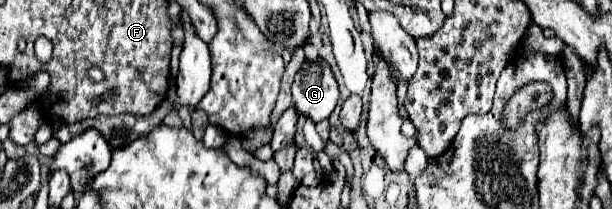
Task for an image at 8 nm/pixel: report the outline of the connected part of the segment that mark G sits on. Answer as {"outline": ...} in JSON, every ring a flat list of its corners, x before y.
{"outline":[[323,59,305,61,293,81,295,109,317,123,333,113,337,101,339,89,329,65]]}

